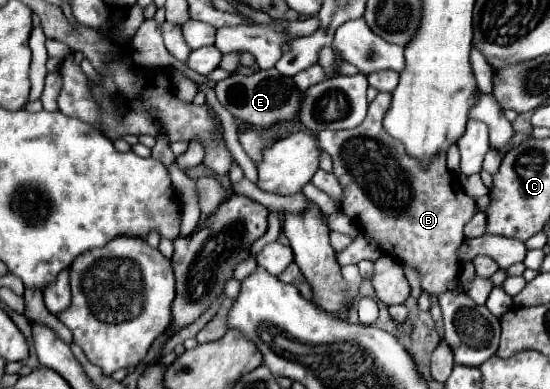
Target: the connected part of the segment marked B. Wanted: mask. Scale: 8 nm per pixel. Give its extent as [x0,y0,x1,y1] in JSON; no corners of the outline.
[318,93,476,295]

